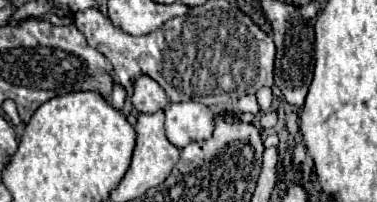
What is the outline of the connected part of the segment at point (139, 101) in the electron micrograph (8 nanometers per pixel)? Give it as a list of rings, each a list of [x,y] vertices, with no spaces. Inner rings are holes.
[[[138,76],[134,82],[134,94],[132,94],[132,106],[138,112],[158,112],[164,110],[168,104],[168,96],[162,90],[162,86],[158,82],[154,82],[150,76]]]

